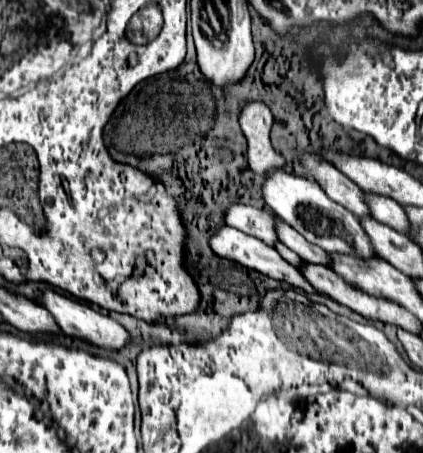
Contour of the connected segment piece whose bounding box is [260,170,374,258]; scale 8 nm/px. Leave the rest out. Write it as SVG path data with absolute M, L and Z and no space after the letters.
M274 170L274 172L266 174L260 190L262 190L262 198L264 198L266 206L286 224L290 224L294 230L298 230L308 242L312 242L324 250L356 254L360 258L370 258L374 254L366 232L358 224L358 218L344 206L332 202L314 180L296 176L296 174L284 172L284 170Z

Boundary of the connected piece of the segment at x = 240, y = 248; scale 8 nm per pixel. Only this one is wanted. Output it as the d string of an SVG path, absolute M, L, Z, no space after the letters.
M226 224L218 226L218 230L210 236L210 248L214 250L214 254L218 254L218 256L222 256L222 258L228 258L228 260L232 260L232 262L236 262L236 264L242 264L242 266L246 266L246 268L252 268L252 270L256 270L256 272L260 272L260 274L266 274L266 276L270 276L270 278L282 280L282 282L286 282L286 284L290 284L290 286L294 286L294 288L302 288L302 290L308 292L308 294L316 292L316 290L304 280L304 276L302 276L294 266L290 266L272 246L268 246L268 244L264 244L262 240L258 240L258 238L254 238L254 236L248 236L248 234L236 230L236 228L232 228L232 226L226 226Z

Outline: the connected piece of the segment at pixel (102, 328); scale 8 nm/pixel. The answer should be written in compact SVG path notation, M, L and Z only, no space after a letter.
M44 290L44 292L38 294L36 302L54 316L60 330L64 334L68 334L68 336L78 336L78 338L88 340L88 342L92 342L96 346L112 348L112 350L120 350L122 346L126 346L130 342L130 336L126 334L126 330L118 322L114 322L110 316L104 316L104 314L96 312L94 308L90 308L86 304L80 304L80 302L76 302L76 300L72 300L72 298L64 296L64 294L58 294L54 290Z

